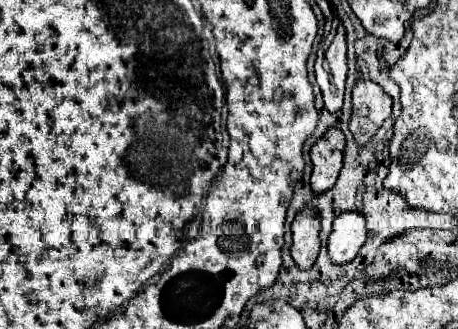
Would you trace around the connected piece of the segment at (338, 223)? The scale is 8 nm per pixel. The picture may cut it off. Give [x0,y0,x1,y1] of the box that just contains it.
[329,211,367,265]

